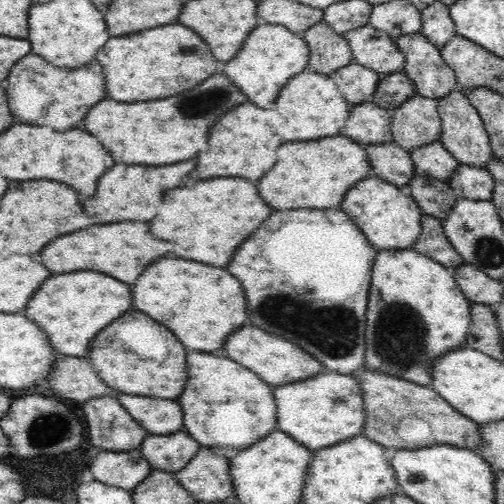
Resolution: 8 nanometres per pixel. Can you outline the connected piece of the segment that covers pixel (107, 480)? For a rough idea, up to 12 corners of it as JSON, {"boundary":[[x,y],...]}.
{"boundary":[[141,450],[102,451],[96,481],[130,491],[150,473]]}

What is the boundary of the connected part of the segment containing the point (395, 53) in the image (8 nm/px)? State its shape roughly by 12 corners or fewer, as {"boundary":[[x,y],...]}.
{"boundary":[[372,25],[342,34],[354,62],[380,73],[403,72],[393,37]]}

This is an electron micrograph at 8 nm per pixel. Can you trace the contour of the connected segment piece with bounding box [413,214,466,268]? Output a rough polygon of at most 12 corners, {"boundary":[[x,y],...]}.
{"boundary":[[424,214],[413,249],[448,268],[466,262],[440,219]]}

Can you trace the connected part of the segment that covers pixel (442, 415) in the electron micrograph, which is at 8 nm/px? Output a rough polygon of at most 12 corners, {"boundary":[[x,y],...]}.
{"boundary":[[366,366],[352,375],[363,434],[389,451],[474,452],[479,423],[431,386]]}

